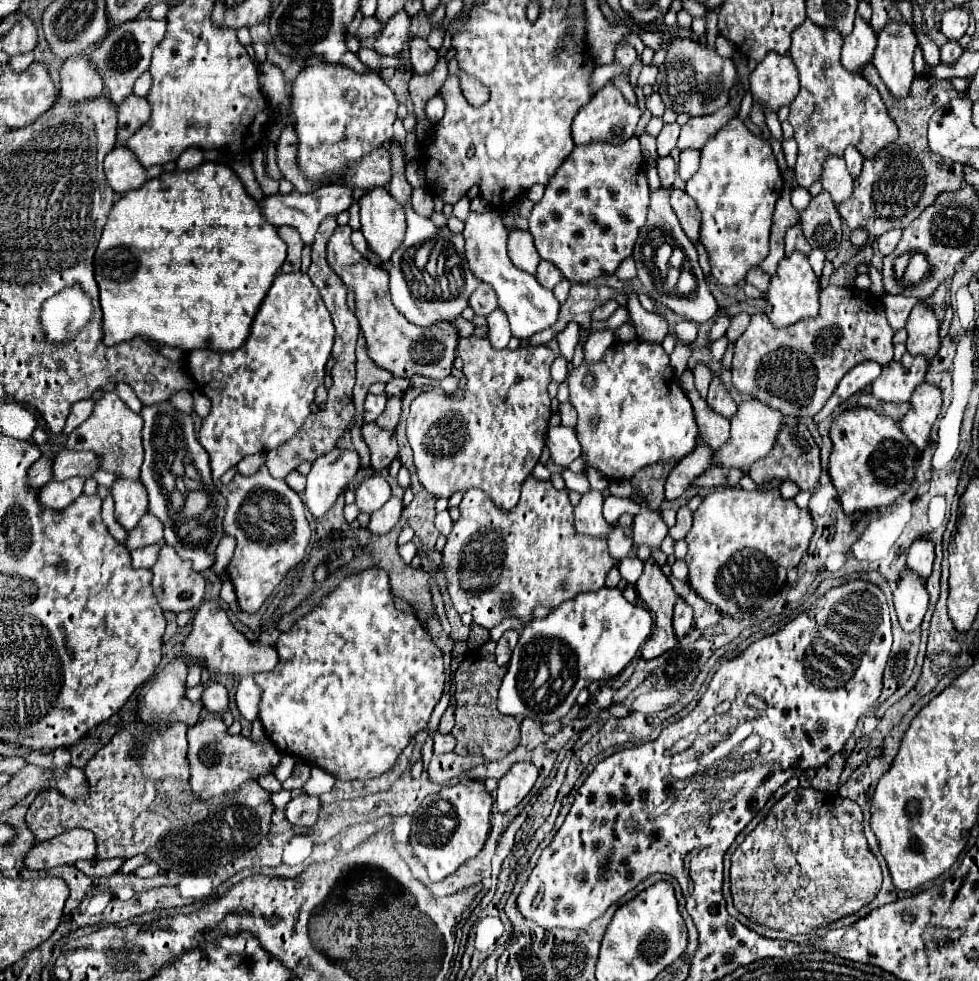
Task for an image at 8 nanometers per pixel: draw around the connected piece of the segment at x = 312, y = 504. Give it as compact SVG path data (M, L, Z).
M334 448L312 462L304 502L314 518L322 518L336 498L350 488L358 468L358 454L342 448Z

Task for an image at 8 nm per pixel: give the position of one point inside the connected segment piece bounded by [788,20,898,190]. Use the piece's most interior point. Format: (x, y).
(833, 109)

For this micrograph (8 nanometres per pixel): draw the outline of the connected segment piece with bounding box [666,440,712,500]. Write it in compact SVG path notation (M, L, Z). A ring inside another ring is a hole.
M700 440L696 450L690 452L686 458L682 458L678 466L668 474L666 500L676 500L678 496L682 496L684 490L690 488L692 482L710 468L710 460L712 460L712 448L704 440Z

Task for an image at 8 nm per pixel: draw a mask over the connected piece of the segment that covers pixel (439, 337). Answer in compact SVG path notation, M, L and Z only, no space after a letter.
M338 226L328 240L326 260L330 268L342 278L348 290L354 290L356 316L360 320L360 330L366 338L370 360L382 368L392 372L398 378L412 378L414 374L422 374L434 380L442 380L450 374L454 362L454 348L458 344L458 332L452 322L436 322L430 328L416 326L408 322L392 304L388 290L388 272L366 258L362 258L350 242L352 228Z

